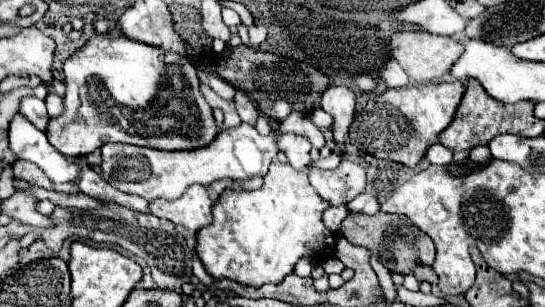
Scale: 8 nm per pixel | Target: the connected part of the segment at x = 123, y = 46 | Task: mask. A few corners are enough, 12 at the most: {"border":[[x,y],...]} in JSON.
{"border":[[96,34],[48,142],[198,150],[220,132],[186,56]]}

